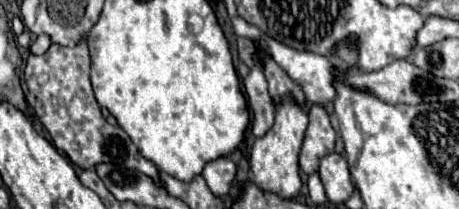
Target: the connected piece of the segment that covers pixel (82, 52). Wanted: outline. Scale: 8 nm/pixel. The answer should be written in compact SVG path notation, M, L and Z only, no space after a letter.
M80 40L80 44L76 44L74 48L52 44L42 56L30 54L24 68L24 80L28 86L28 104L34 108L36 116L50 132L54 146L62 150L76 166L94 168L96 164L110 162L144 172L154 180L156 186L162 186L160 170L150 160L144 160L140 156L122 128L110 126L102 118L100 106L90 86L90 56L86 40Z

